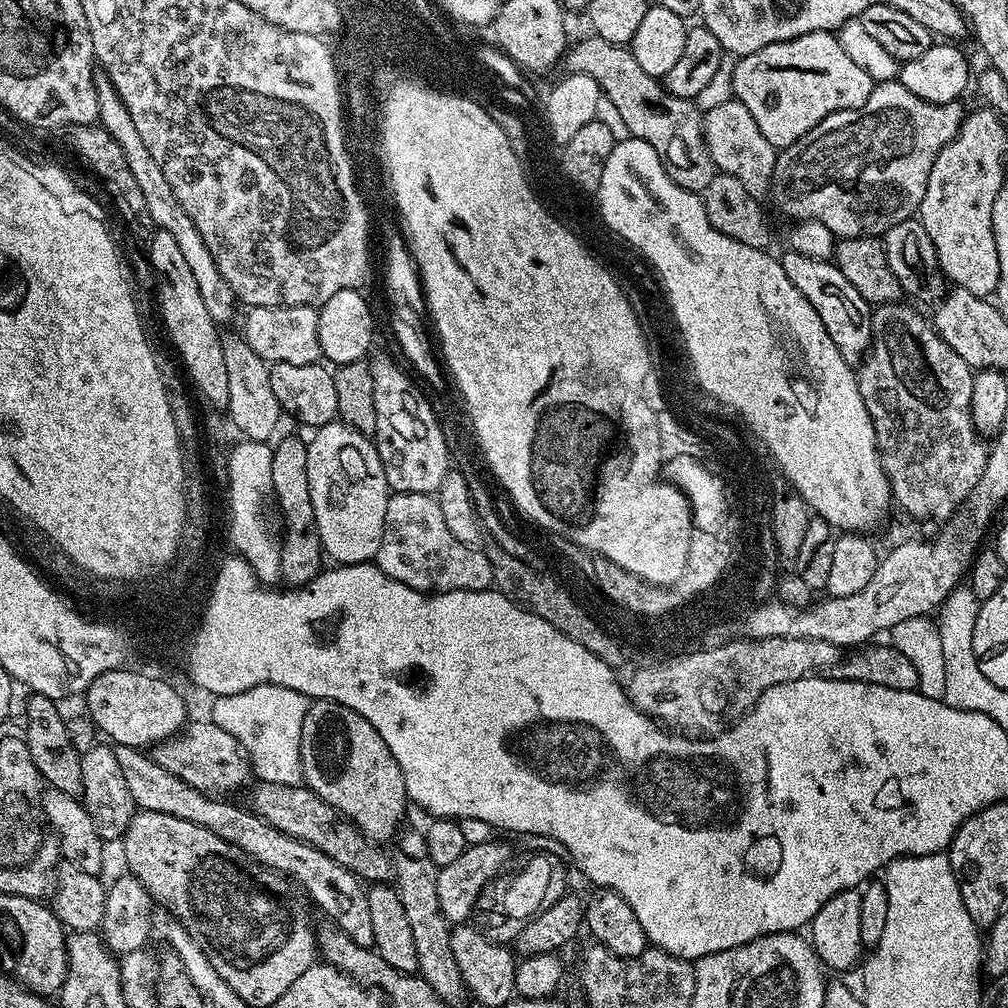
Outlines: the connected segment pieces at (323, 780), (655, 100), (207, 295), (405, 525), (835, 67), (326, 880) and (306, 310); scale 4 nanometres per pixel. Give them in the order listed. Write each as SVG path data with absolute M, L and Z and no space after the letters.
M333 700L309 703L308 713L302 722L300 771L303 783L314 794L318 794L318 798L353 820L370 839L377 842L388 839L391 841L401 831L400 823L404 820L404 811L410 808L406 778L402 778L402 766L394 762L394 754L390 754L390 746L382 742L382 734L378 734L378 730L374 730L374 726L370 726L370 722L362 718L362 714L354 714L354 710Z
M595 34L571 45L562 57L565 73L586 74L598 82L603 99L614 102L622 117L624 131L629 137L645 140L654 146L658 158L664 163L666 174L682 190L702 194L718 174L704 141L704 117L695 99L678 98L665 90L657 77L646 74L634 54L622 44L611 44Z
M100 74L95 77L95 81L98 94L98 114L100 115L99 127L105 128L110 137L114 138L114 142L118 142L122 154L126 154L126 162L130 165L130 171L133 172L134 178L142 190L142 195L146 197L150 218L154 218L157 229L166 231L171 238L174 238L175 245L179 247L179 252L182 253L188 269L191 269L192 277L195 279L199 293L202 294L203 305L206 306L210 318L217 326L230 323L236 316L236 308L238 309L238 301L234 290L230 290L230 282L226 282L226 278L222 278L222 270L218 270L214 258L210 258L210 250L206 250L206 242L202 242L202 234L198 234L198 226L194 226L190 214L186 214L186 210L182 210L182 202L178 202L174 190L170 187L170 182L166 182L166 174L162 174L162 166L158 166L154 154L150 154L146 142L142 142L142 134L138 134L138 126L134 126L134 118L130 118L130 110L126 110L122 98L116 93L108 77Z
M397 492L389 495L382 546L378 546L374 563L390 578L419 592L487 592L493 587L492 563L488 561L487 551L458 542L458 538L450 534L442 519L442 506L438 506L432 494Z
M811 32L810 34L802 34L793 40L786 42L778 42L766 46L762 50L758 50L749 56L739 57L732 66L732 95L735 99L742 102L742 106L746 106L746 110L750 110L754 122L758 122L758 130L762 130L766 142L773 144L777 150L789 148L794 142L798 142L798 138L802 138L811 128L818 126L818 122L822 122L822 118L826 118L830 114L834 114L838 110L846 110L847 108L861 108L866 102L866 98L870 98L874 82L870 78L870 74L866 74L866 70L861 70L859 66L852 61L846 54L846 50L842 50L839 39L831 32Z
M122 744L116 748L116 757L118 766L122 766L122 778L126 778L126 790L130 790L130 798L137 809L170 814L174 818L206 826L206 830L214 830L218 838L226 838L230 846L238 846L238 850L242 850L250 859L257 860L262 866L280 873L281 876L287 876L299 885L307 899L315 907L317 904L328 915L325 917L339 926L342 934L358 942L358 946L372 947L374 930L370 923L368 894L362 881L350 870L346 870L346 866L338 866L338 862L322 854L322 850L290 834L282 834L278 826L270 826L270 822L266 822L247 807L239 808L228 801L231 799L217 798L201 792L197 785L182 782L182 778L170 774L170 770L162 770L162 766L158 766L158 762L147 751Z
M258 306L247 309L242 337L255 354L269 365L294 362L294 366L315 364L321 359L318 340L319 314L313 306Z

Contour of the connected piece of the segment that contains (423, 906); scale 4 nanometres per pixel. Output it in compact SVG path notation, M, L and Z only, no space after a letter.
M401 831L395 844L394 887L398 898L402 898L402 906L410 922L410 931L414 934L414 947L418 953L418 974L445 1005L460 1004L466 1000L466 989L462 974L458 970L458 962L454 962L454 953L450 951L452 928L438 906L438 869L434 862L430 862L430 852L426 850L423 831Z

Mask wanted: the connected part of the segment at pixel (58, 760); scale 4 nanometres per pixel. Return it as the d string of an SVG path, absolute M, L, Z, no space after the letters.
M31 693L24 704L24 732L22 738L38 766L38 774L48 788L56 788L62 794L79 797L82 793L82 762L80 753L74 748L67 730L65 714L60 713L61 705L46 698L46 694Z

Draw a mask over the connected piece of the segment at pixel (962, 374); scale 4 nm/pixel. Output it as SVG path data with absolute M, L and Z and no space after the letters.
M905 302L894 304L882 304L872 309L872 345L868 348L868 353L858 365L856 381L858 390L862 394L862 402L866 402L866 410L874 422L874 434L876 435L876 448L880 451L880 461L884 467L885 474L892 487L892 499L897 505L900 504L912 516L917 516L920 520L928 520L933 516L939 522L947 521L957 515L958 509L967 501L968 496L974 490L978 478L982 478L982 470L988 461L989 445L985 443L979 432L972 425L972 407L970 406L970 390L972 389L973 369L946 342L935 330L931 323L928 324Z

